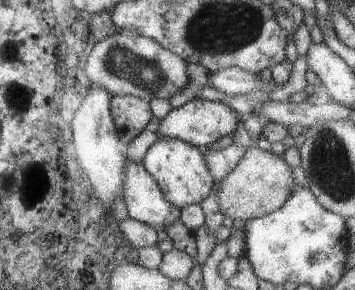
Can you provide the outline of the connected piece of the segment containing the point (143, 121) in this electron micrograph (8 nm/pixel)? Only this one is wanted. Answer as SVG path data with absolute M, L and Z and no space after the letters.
M114 96L111 103L112 117L125 146L136 139L154 119L149 101L136 96Z

